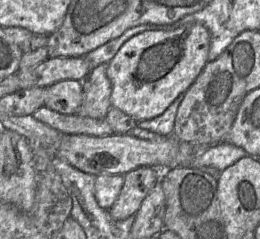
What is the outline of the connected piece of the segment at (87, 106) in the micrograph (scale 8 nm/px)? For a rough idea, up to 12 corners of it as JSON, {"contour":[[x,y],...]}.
{"contour":[[107,65],[83,82],[76,114],[104,119],[111,105]]}

